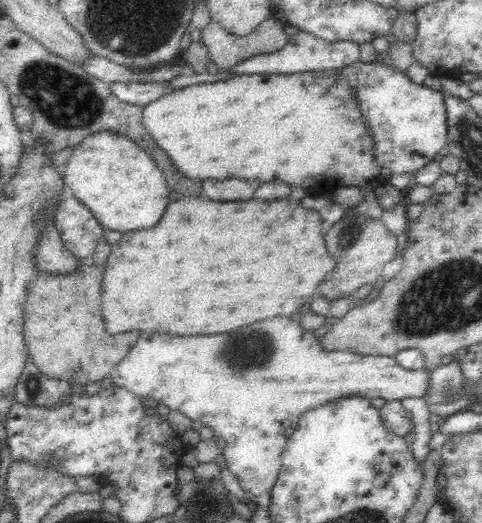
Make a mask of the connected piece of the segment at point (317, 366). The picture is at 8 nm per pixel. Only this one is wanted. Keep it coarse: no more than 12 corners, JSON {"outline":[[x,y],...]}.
{"outline":[[297,321],[143,333],[113,384],[226,441],[268,507],[281,427],[430,373],[326,351]]}

